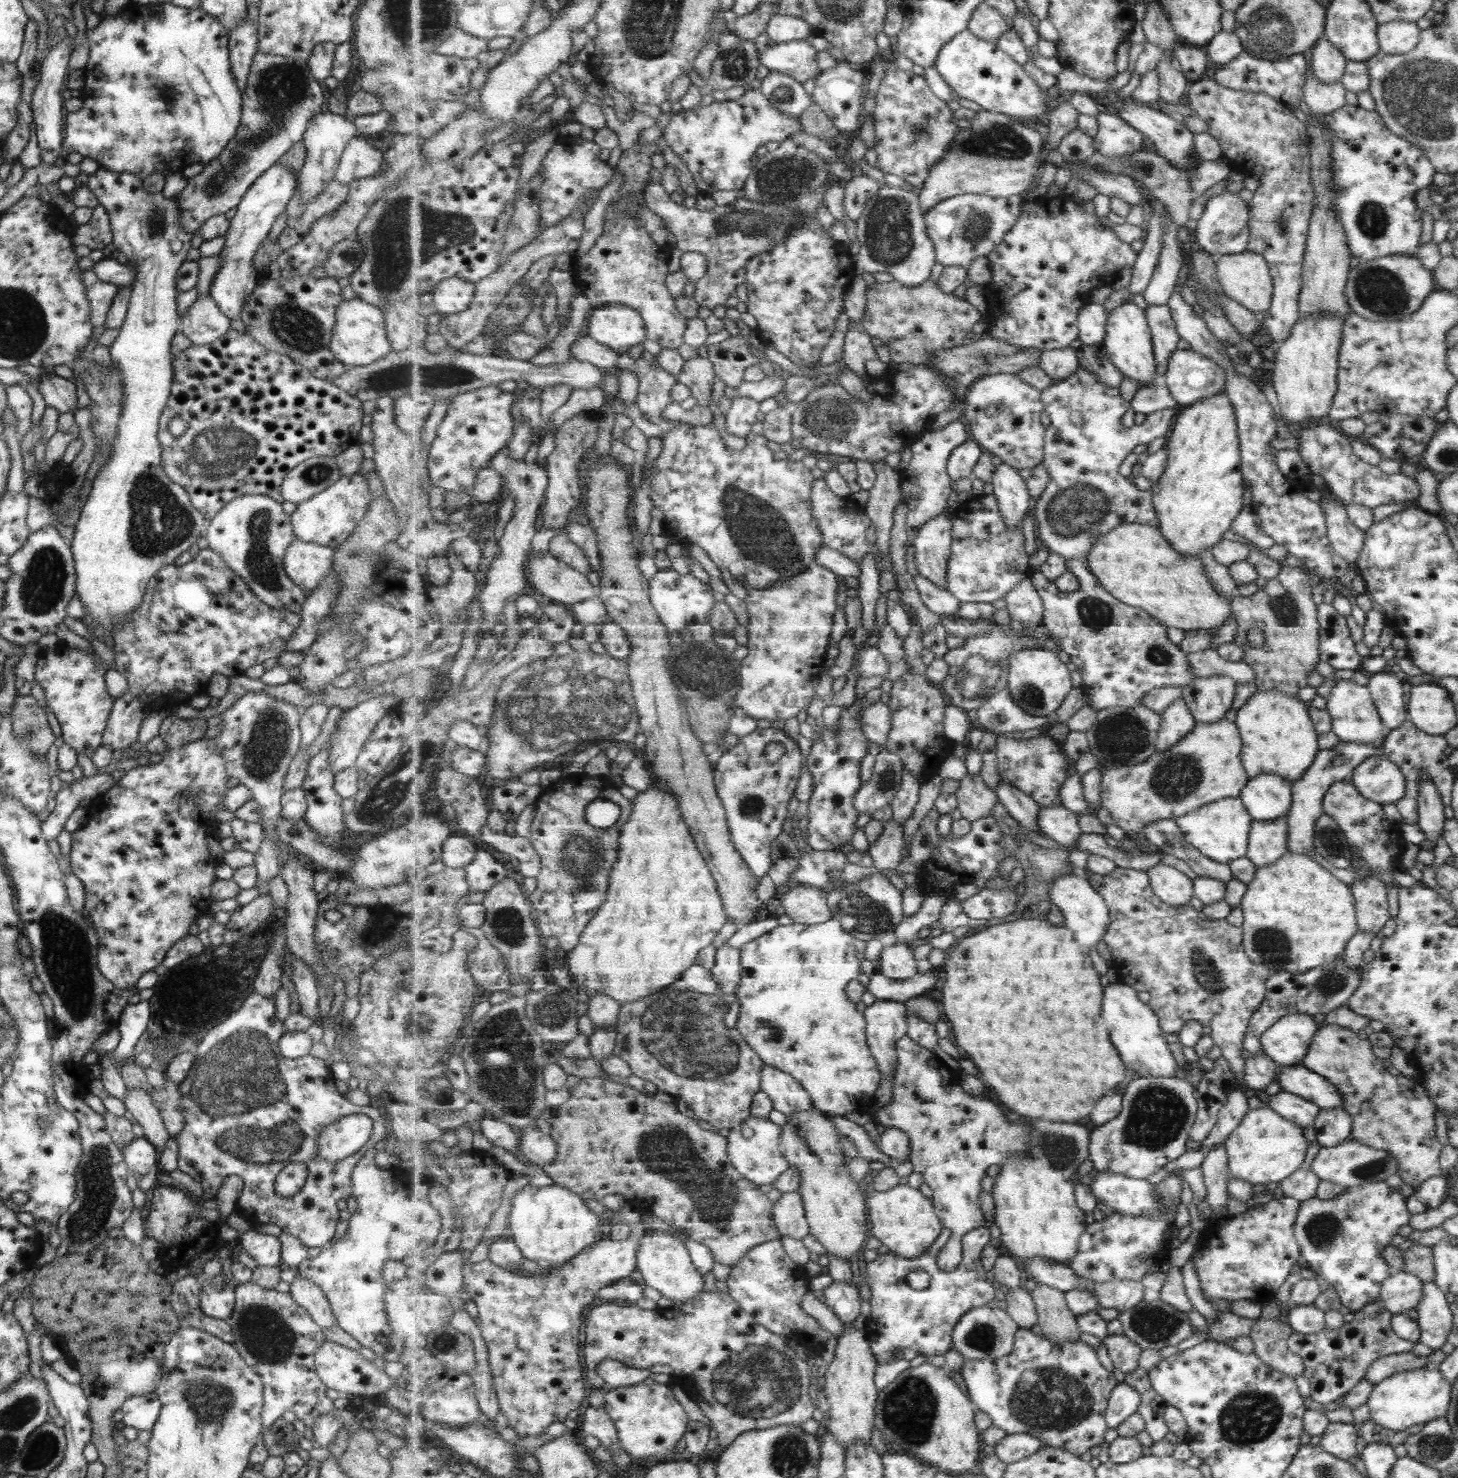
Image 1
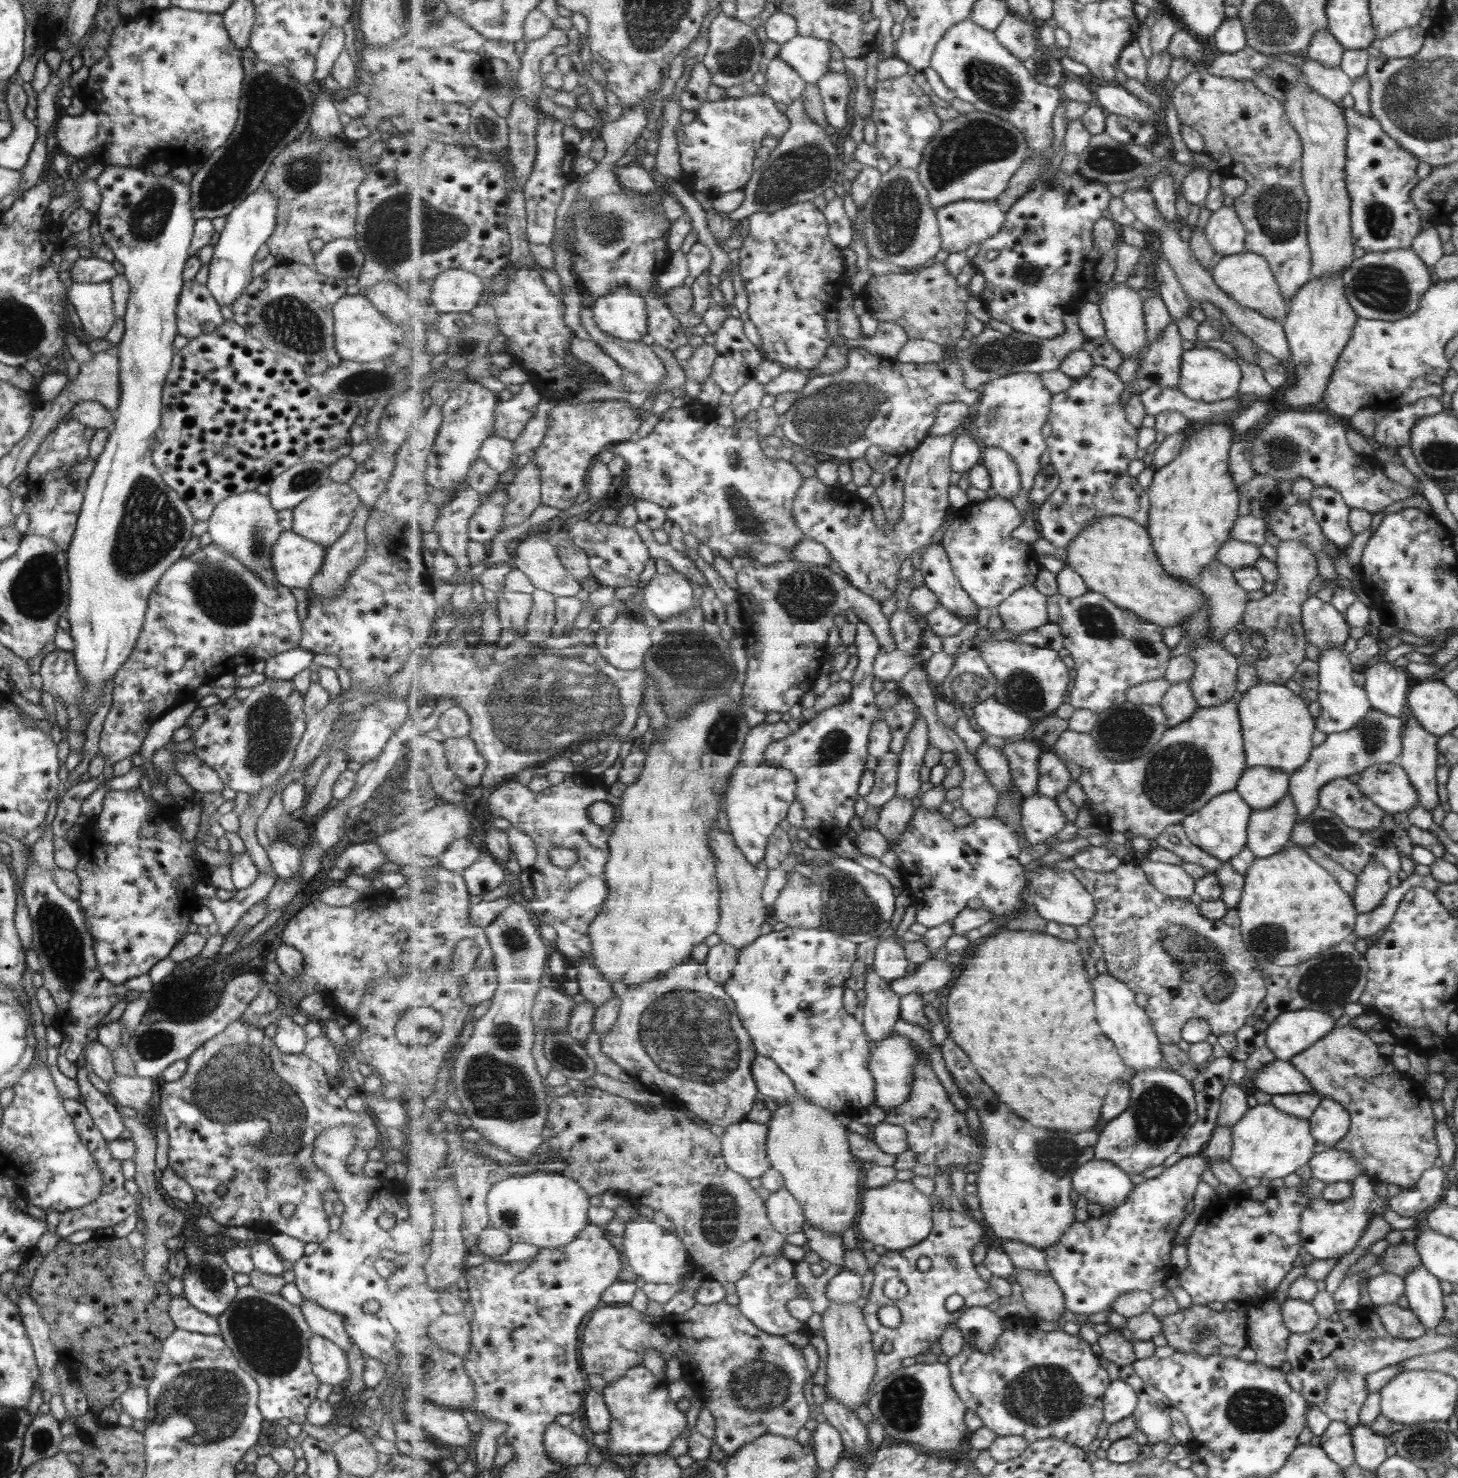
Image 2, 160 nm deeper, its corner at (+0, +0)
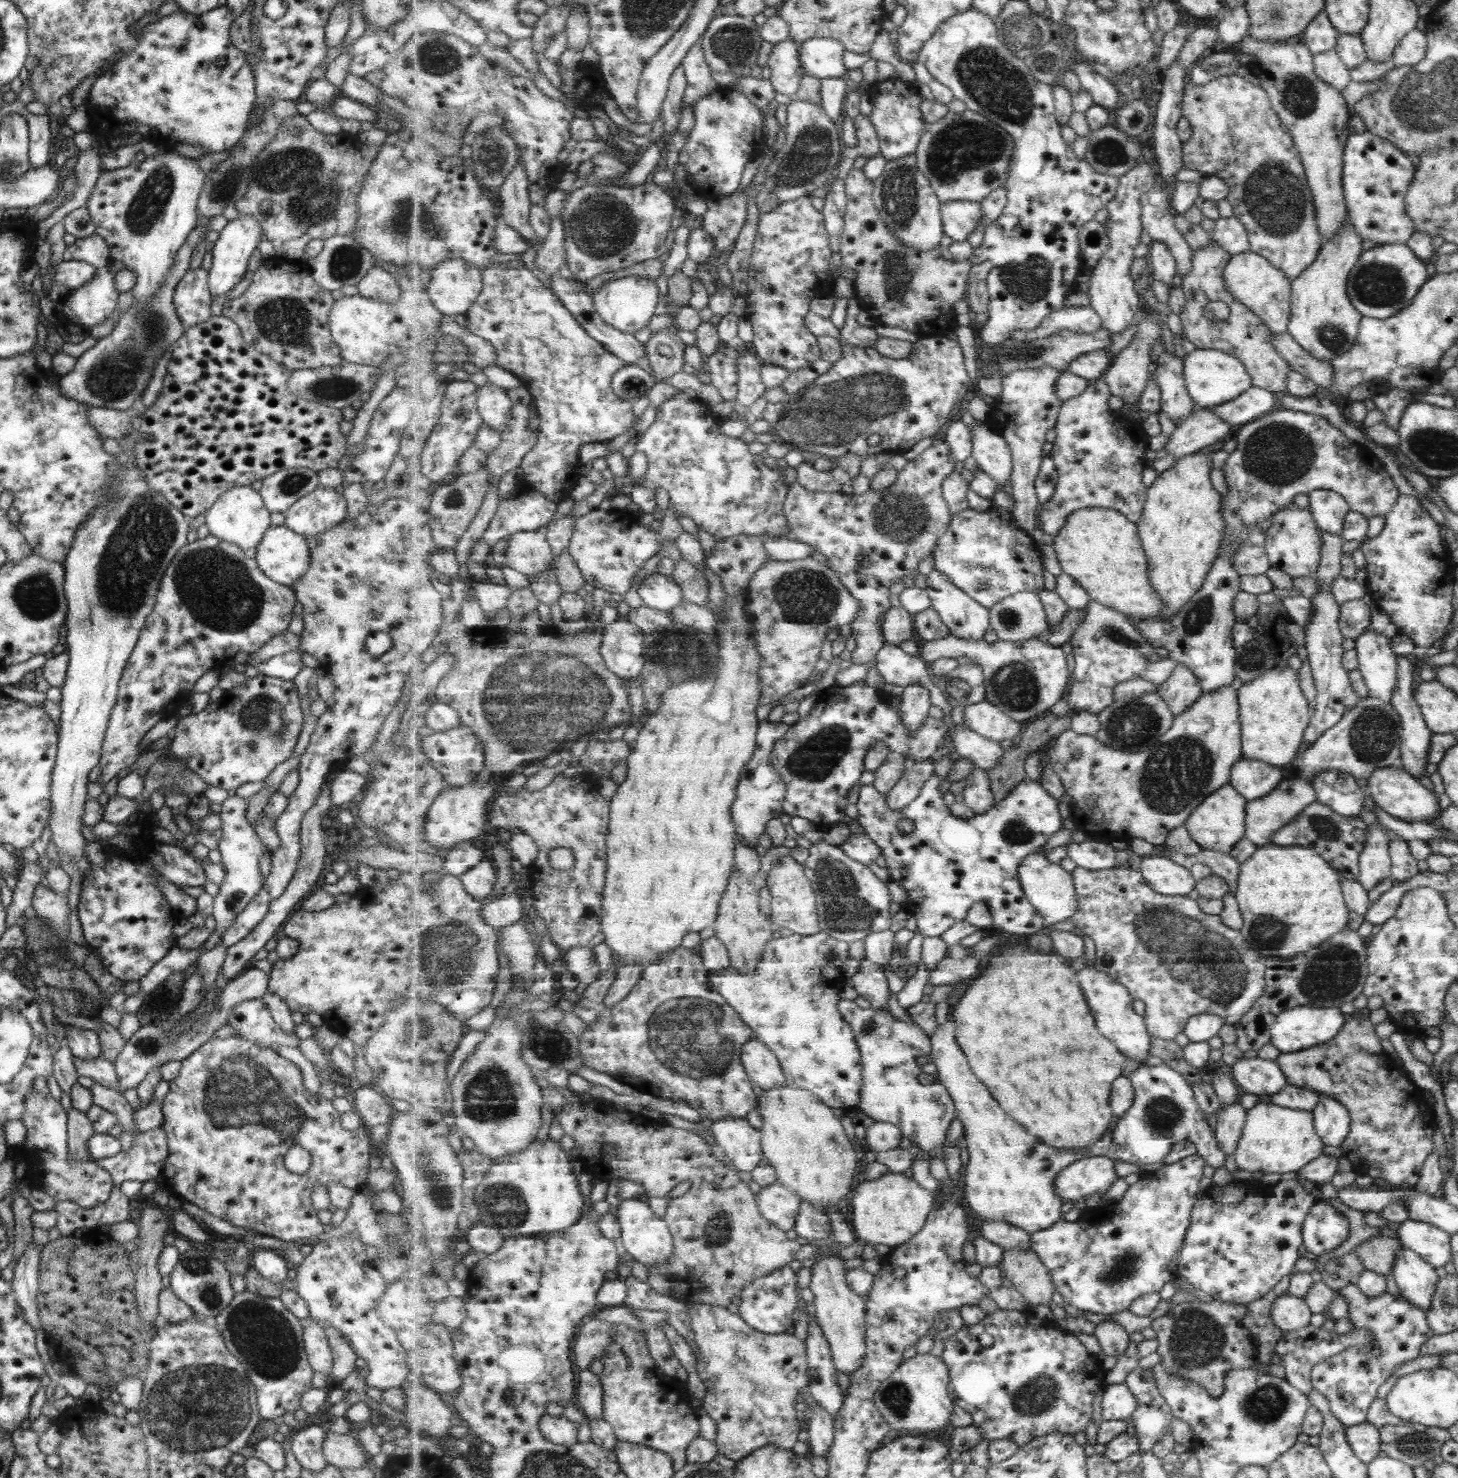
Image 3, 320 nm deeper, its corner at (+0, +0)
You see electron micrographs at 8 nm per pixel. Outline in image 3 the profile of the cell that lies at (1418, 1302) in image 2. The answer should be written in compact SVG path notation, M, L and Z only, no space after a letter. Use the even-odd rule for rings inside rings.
M1403 1247L1391 1266L1391 1276L1401 1297L1424 1312L1428 1309L1438 1279L1435 1269Z

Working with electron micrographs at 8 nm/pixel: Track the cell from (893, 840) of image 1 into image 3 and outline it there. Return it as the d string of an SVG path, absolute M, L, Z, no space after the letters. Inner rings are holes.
M934 761L909 762L905 776L886 796L888 805L894 811L906 809L911 802L921 795L924 785L935 775Z

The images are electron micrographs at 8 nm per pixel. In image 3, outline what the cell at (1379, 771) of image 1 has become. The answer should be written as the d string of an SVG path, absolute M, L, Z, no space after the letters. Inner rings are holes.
M1397 763L1384 768L1377 768L1366 779L1365 794L1371 796L1372 802L1383 812L1403 820L1405 822L1426 822L1437 820L1440 814L1437 796L1427 788L1423 788L1420 782L1409 776Z

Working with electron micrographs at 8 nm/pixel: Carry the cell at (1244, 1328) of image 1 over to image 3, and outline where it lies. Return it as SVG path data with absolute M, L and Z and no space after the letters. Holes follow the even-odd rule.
M1196 1299L1176 1303L1168 1317L1156 1318L1152 1324L1160 1343L1158 1354L1162 1356L1162 1365L1173 1376L1181 1374L1200 1381L1207 1394L1219 1396L1224 1391L1223 1374L1234 1368L1253 1367L1256 1362L1249 1332L1241 1325L1246 1312L1244 1305L1218 1300L1202 1302Z

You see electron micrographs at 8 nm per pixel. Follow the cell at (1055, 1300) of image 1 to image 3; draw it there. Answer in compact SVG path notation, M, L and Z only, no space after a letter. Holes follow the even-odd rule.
M1004 1250L1005 1258L1000 1269L1011 1283L1033 1305L1049 1304L1056 1285L1047 1267L1033 1252Z

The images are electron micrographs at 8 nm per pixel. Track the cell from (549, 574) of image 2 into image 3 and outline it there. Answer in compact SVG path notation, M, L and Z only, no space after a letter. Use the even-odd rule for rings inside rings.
M542 530L511 535L504 553L505 564L528 577L549 570L555 560L552 546Z

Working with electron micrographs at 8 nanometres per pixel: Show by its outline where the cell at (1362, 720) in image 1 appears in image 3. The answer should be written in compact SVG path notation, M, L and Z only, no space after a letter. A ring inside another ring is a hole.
M1319 587L1316 594L1311 595L1312 611L1308 623L1303 627L1304 649L1308 660L1313 684L1316 688L1314 696L1315 708L1307 728L1303 729L1303 742L1313 743L1324 730L1335 726L1345 712L1351 710L1357 702L1358 696L1350 687L1347 670L1341 666L1341 655L1345 652L1341 648L1343 637L1338 629L1338 614L1340 606L1334 601L1329 589Z

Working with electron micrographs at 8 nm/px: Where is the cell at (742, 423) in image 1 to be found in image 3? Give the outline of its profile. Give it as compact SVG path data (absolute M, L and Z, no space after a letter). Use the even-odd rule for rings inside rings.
M747 351L739 357L739 384L736 402L751 407L757 400L763 398L767 388L761 378L762 360L756 353Z

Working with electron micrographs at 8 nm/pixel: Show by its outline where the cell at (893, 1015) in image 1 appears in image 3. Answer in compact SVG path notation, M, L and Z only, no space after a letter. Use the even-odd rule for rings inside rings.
M869 959L860 961L858 971L851 977L850 984L858 995L871 1002L876 1011L887 1011L891 988L881 966Z

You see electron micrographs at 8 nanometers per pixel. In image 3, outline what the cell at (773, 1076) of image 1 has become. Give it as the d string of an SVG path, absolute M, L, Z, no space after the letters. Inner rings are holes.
M757 1038L745 1043L742 1048L742 1061L749 1078L763 1090L773 1090L787 1085L784 1067L777 1055L764 1042Z

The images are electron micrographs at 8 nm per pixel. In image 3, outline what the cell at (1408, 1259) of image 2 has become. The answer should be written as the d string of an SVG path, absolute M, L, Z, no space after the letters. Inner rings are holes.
M1379 1235L1361 1242L1352 1254L1361 1261L1365 1270L1384 1276L1391 1274L1391 1266L1397 1258L1399 1248L1403 1246L1397 1238Z

